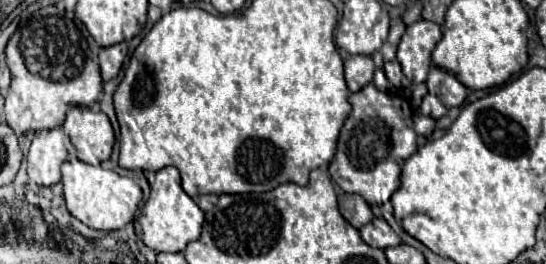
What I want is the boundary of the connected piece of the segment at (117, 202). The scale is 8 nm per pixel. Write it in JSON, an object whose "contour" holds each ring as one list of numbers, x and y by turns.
{"contour":[[63,125,59,127,62,130,62,137,68,137,70,145,68,156,61,166,63,194,66,198,66,208,68,212,84,222,86,226,94,230,118,230,132,222,138,204,142,202,142,190,132,178,124,178,116,174,114,170,104,170,102,166,92,166,86,162,80,162,77,157,76,149,71,143,69,136,64,132]]}

